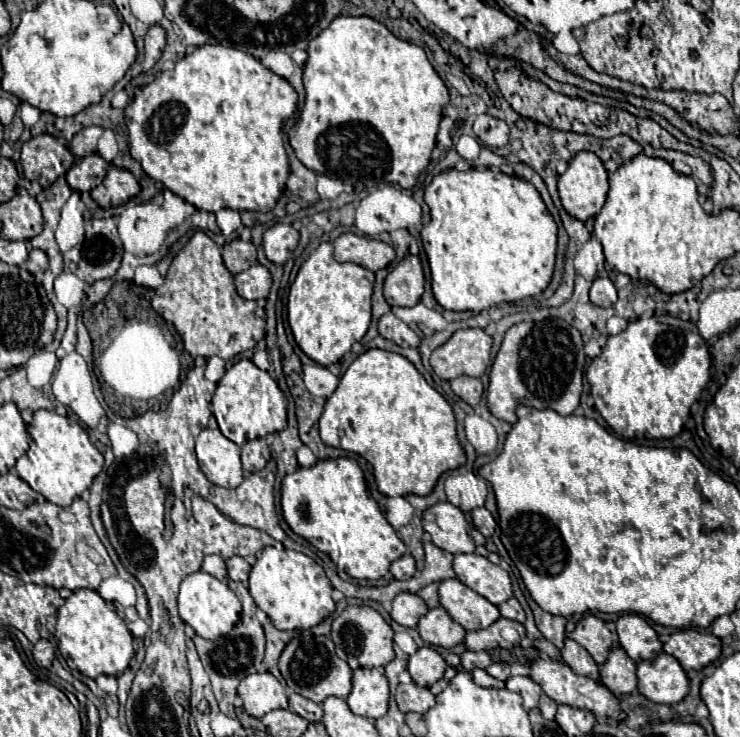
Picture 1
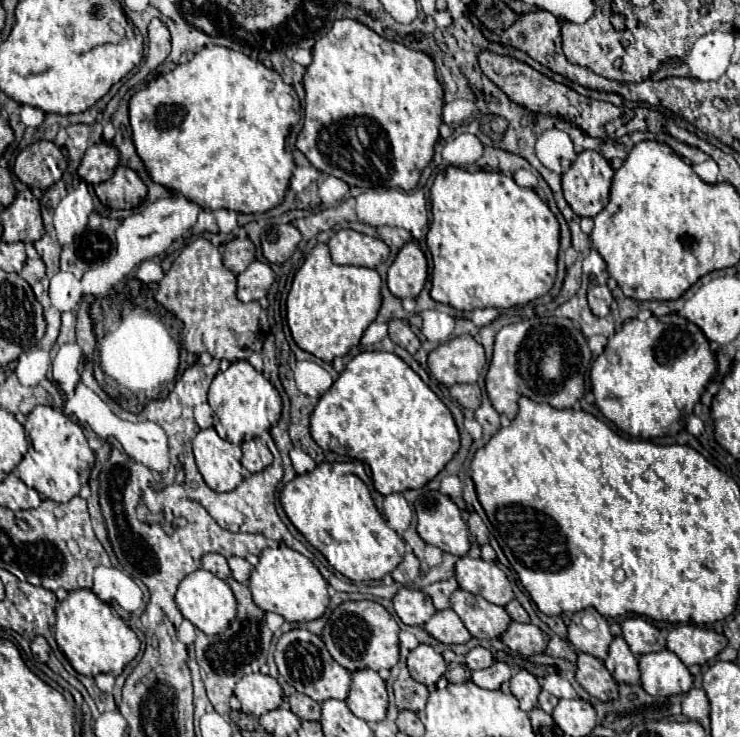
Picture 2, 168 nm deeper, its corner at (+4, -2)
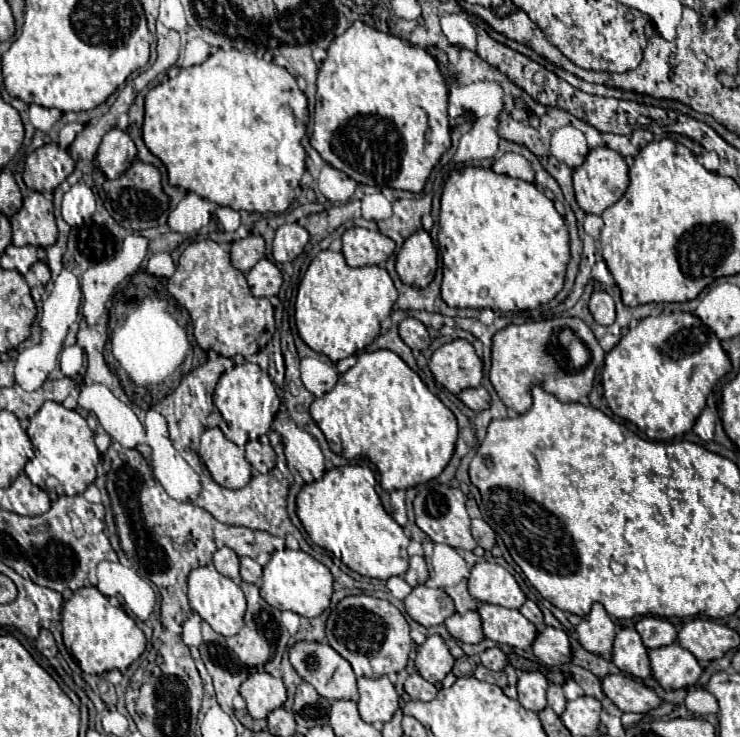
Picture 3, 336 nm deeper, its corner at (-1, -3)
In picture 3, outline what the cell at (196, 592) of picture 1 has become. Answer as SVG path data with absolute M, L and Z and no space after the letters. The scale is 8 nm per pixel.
M213 564L195 568L189 574L189 604L191 604L193 612L197 612L221 636L233 636L243 626L245 596L241 592L241 588L227 576L219 574Z

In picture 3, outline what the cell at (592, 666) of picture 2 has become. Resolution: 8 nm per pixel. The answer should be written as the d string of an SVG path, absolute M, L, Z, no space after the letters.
M607 674L601 678L601 686L605 696L623 712L649 712L661 704L653 690L625 674Z

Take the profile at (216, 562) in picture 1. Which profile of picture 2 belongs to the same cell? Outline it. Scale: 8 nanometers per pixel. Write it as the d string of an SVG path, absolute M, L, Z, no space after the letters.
M206 553L202 557L202 569L214 573L216 577L220 579L228 579L230 577L230 567L228 567L228 561L224 555L220 553Z

